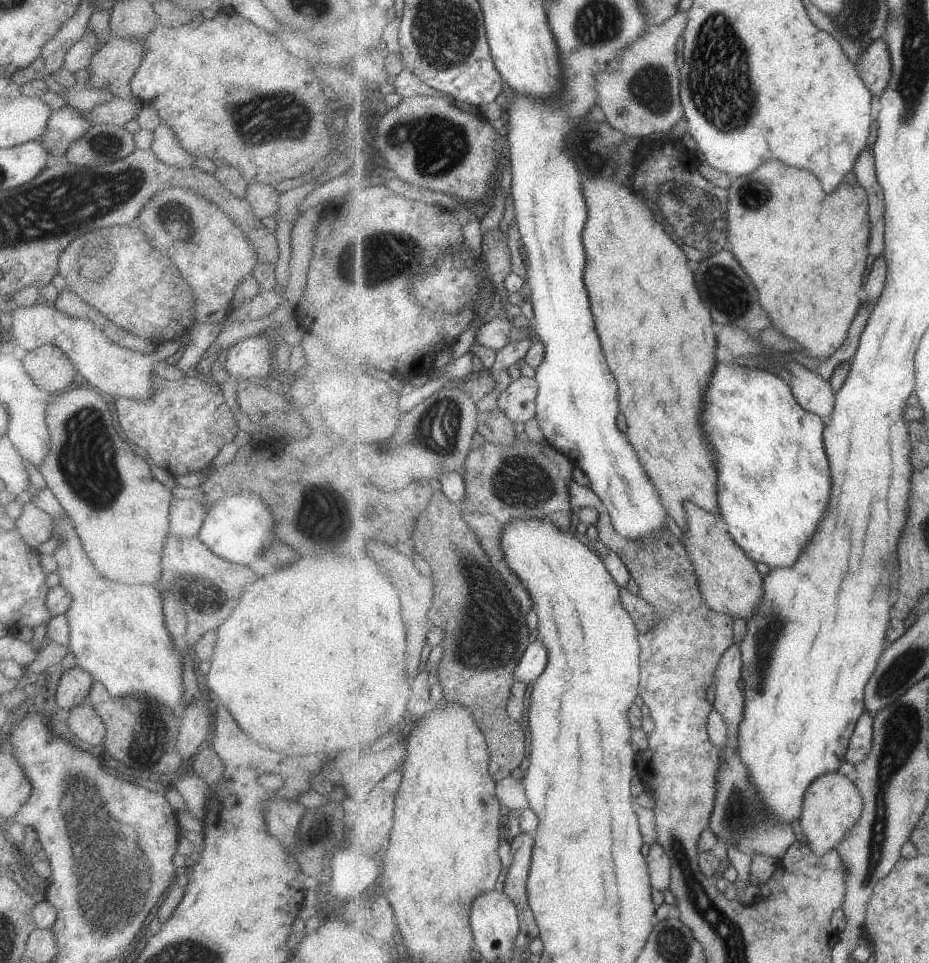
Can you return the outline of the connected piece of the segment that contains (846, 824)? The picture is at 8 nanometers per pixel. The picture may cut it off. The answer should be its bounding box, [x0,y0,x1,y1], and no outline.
[799,772,864,856]

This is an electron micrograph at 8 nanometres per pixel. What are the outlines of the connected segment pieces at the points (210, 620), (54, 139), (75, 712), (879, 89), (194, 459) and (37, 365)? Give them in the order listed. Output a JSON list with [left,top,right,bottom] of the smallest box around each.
[[159,536,255,654],[40,104,91,156],[65,700,105,751],[856,37,893,99],[110,375,238,477],[21,344,79,394]]

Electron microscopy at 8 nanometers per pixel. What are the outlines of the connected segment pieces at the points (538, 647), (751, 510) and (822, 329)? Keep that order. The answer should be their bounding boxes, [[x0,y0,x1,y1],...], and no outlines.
[[516,638,549,682],[703,361,833,570],[726,160,869,360]]

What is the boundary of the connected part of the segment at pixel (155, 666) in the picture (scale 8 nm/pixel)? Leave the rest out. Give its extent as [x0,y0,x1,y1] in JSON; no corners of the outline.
[53,515,186,716]

